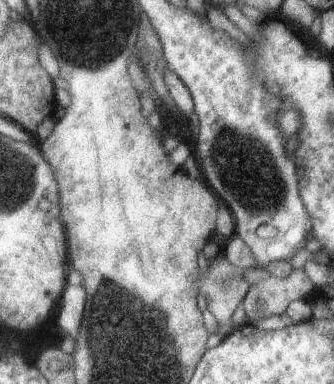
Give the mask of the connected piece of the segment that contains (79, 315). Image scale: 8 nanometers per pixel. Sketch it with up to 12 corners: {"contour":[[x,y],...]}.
{"contour":[[67,286],[57,324],[77,338],[85,312],[85,288]]}

